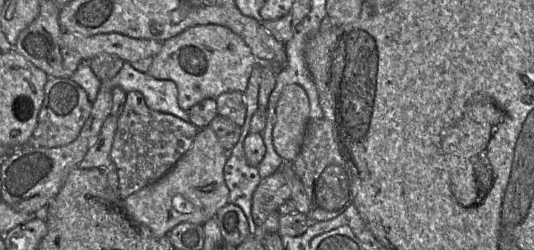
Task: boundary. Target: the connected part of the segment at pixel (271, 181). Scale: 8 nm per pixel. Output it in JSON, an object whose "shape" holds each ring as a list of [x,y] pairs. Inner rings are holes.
{"shape":[[[281,168],[272,175],[263,178],[252,197],[251,214],[256,226],[262,225],[268,216],[279,206],[291,199],[292,168]]]}

